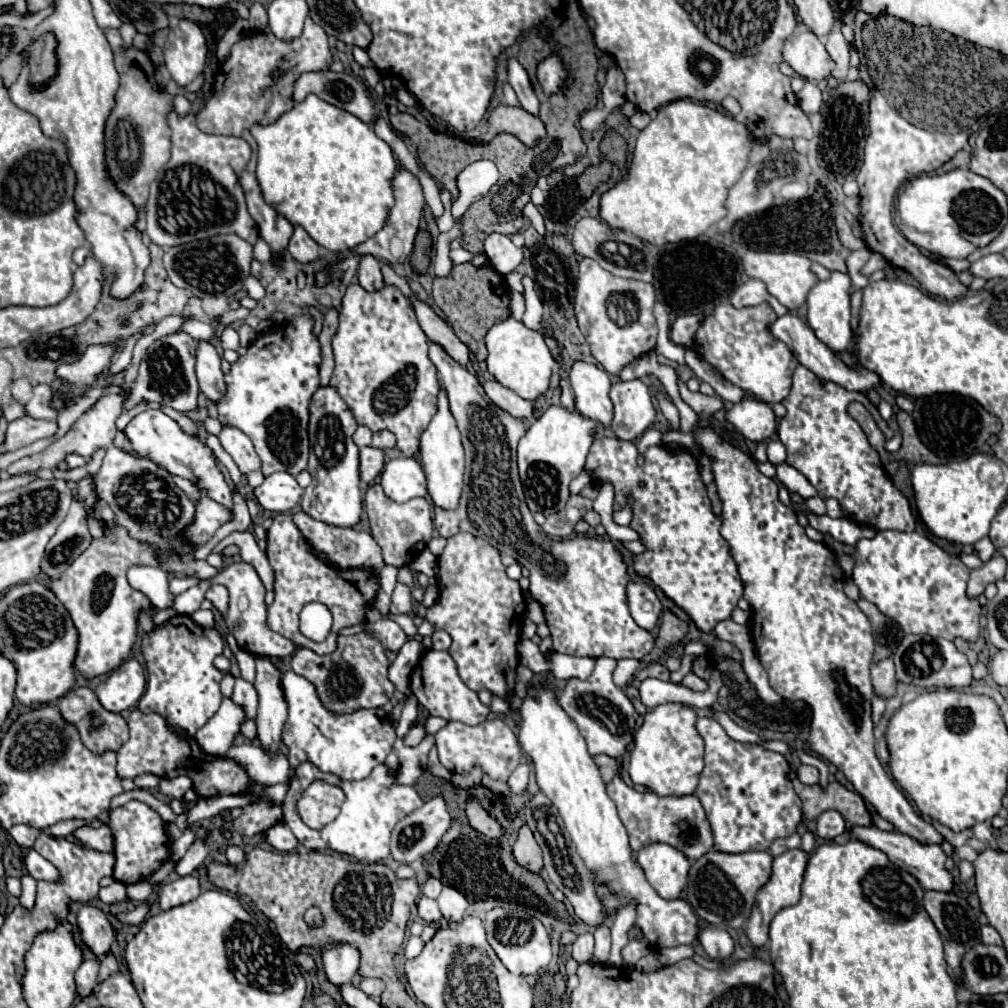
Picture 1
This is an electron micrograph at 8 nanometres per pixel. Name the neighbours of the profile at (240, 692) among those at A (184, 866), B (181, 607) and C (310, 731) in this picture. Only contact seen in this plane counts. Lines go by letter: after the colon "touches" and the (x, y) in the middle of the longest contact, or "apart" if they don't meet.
A: apart
B: apart
C: apart

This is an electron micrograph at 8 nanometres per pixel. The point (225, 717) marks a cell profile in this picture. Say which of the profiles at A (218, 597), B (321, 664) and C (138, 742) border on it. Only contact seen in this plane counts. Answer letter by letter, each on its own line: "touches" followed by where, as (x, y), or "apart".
A: apart
B: apart
C: touches (205, 751)

